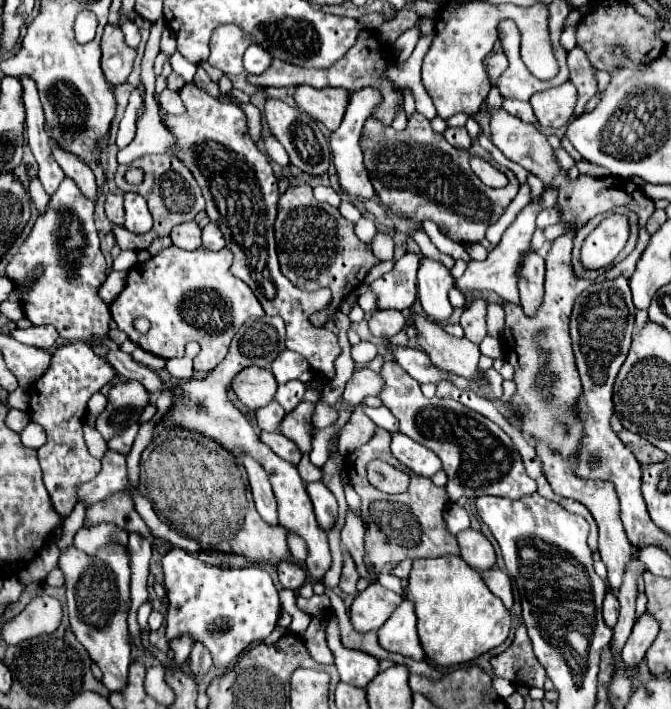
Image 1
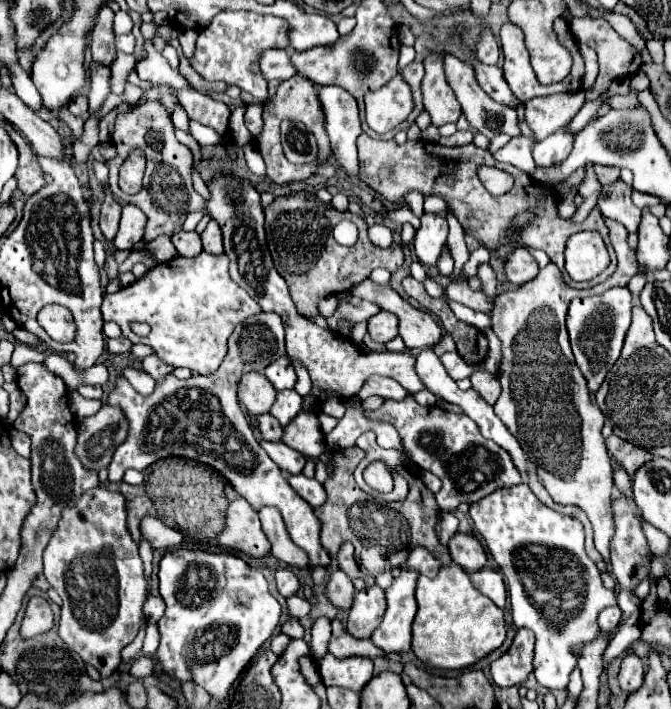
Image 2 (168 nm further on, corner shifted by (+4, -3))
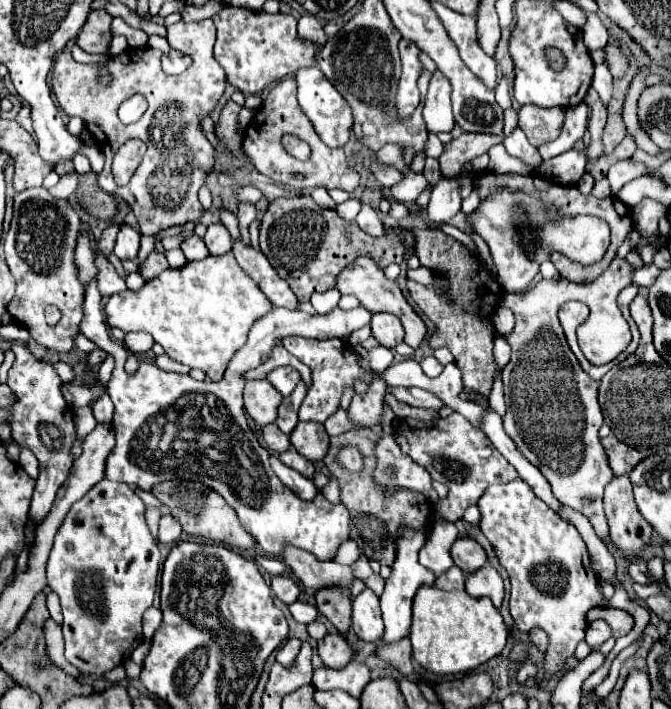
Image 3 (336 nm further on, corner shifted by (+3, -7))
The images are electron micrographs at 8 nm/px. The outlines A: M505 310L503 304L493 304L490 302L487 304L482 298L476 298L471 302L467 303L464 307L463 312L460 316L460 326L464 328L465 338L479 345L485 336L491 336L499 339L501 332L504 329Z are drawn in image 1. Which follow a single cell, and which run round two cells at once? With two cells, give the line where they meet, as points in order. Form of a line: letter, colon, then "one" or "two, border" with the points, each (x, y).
A: two, border (487, 304), (485, 314), (487, 334)

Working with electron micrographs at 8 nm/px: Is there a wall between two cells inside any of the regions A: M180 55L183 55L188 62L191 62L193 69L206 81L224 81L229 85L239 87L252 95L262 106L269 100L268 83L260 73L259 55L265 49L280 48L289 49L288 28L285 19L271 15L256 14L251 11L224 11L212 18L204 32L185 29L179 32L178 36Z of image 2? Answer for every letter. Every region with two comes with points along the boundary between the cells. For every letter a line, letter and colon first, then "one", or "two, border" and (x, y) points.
A: two, border (199, 32), (195, 40), (191, 61)

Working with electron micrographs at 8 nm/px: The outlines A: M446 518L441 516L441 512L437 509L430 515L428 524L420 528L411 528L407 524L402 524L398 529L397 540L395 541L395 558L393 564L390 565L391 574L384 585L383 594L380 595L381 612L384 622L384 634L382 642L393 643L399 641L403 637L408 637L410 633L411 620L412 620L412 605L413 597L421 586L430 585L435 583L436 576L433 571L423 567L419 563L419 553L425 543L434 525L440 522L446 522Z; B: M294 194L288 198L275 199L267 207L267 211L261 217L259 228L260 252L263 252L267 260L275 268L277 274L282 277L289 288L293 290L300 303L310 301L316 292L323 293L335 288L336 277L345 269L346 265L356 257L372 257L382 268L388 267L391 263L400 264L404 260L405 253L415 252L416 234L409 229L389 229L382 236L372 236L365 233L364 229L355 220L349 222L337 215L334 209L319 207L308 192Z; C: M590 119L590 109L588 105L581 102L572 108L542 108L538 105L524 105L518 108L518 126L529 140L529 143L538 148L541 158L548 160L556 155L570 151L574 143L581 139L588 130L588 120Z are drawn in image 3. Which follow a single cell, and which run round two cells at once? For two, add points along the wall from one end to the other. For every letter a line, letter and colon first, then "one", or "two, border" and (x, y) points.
A: one
B: one
C: two, border (565, 110), (563, 123), (558, 135), (538, 148)

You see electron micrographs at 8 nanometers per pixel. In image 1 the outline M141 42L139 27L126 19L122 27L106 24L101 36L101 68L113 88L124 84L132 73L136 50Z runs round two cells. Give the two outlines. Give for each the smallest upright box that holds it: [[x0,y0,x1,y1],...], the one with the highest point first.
[[121,19,141,50],[101,24,136,88]]

